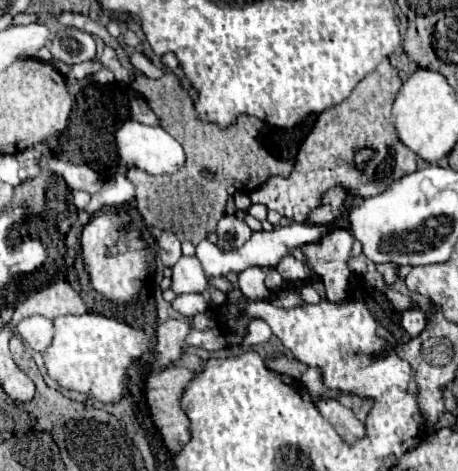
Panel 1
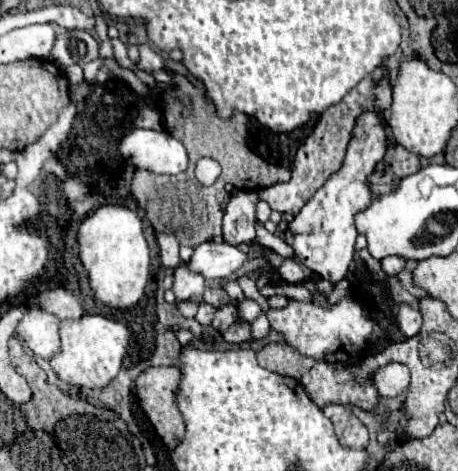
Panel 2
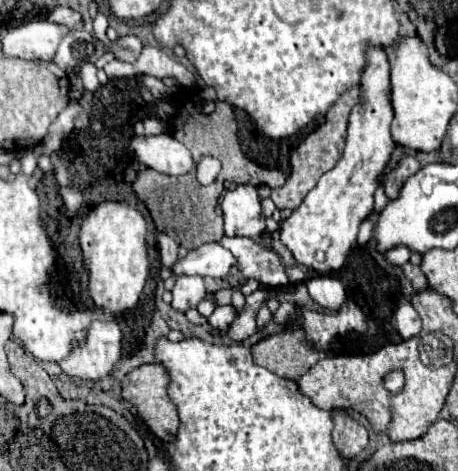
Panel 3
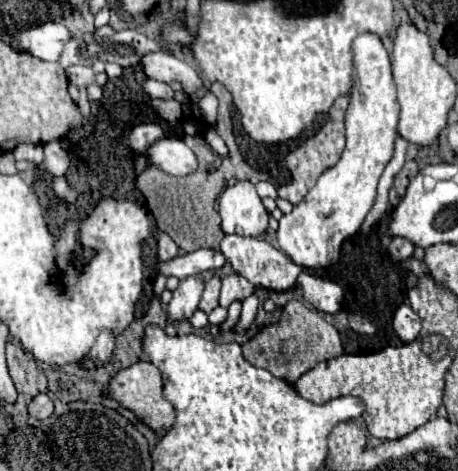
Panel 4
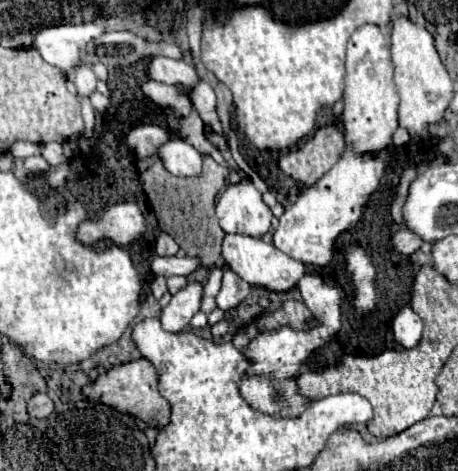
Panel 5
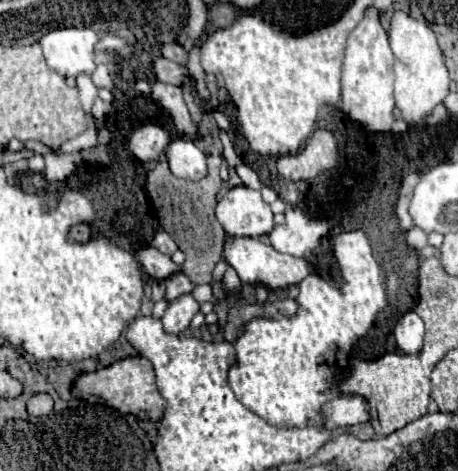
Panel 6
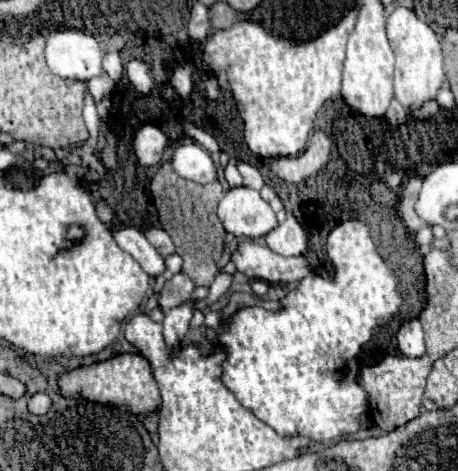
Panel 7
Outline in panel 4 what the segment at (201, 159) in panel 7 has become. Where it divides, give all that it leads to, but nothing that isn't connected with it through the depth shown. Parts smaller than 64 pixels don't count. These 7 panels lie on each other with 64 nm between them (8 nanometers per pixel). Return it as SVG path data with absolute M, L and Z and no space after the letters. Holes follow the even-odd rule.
M160 138L152 142L142 156L154 164L156 168L164 170L172 176L186 176L192 174L198 166L194 152L180 140L180 138Z

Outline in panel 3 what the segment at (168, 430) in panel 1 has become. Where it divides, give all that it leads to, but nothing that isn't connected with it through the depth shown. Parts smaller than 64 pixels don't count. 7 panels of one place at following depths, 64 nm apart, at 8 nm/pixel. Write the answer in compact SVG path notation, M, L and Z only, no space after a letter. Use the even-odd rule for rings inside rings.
M144 364L144 366L136 368L134 372L130 372L122 382L122 396L128 402L132 402L132 406L138 410L138 414L148 424L148 428L158 438L162 438L162 442L172 442L180 428L178 410L172 404L172 400L168 398L168 384L170 384L170 374L162 364Z

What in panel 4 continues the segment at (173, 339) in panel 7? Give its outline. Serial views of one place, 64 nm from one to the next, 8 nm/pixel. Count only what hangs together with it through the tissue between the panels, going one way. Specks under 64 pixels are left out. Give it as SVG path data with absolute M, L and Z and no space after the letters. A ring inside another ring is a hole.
M196 276L180 280L178 290L172 292L172 300L168 304L168 324L166 324L166 334L176 334L176 328L172 320L188 320L192 312L198 308L198 302L202 298L204 282Z

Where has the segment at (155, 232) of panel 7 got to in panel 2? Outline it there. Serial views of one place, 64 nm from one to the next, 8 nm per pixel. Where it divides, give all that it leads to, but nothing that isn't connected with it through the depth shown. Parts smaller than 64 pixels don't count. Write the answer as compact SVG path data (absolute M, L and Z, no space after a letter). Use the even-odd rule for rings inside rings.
M156 234L158 246L160 246L160 260L166 268L176 268L180 264L180 254L178 254L178 240L174 234Z

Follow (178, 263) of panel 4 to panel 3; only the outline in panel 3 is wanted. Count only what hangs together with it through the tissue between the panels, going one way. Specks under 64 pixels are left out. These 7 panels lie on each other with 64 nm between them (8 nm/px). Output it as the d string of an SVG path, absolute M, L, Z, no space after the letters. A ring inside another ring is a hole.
M212 242L196 250L190 250L186 258L174 264L172 272L174 276L200 274L200 276L210 276L210 278L222 278L222 276L228 276L232 266L236 266L236 258L232 256L232 252L220 246L218 242Z

